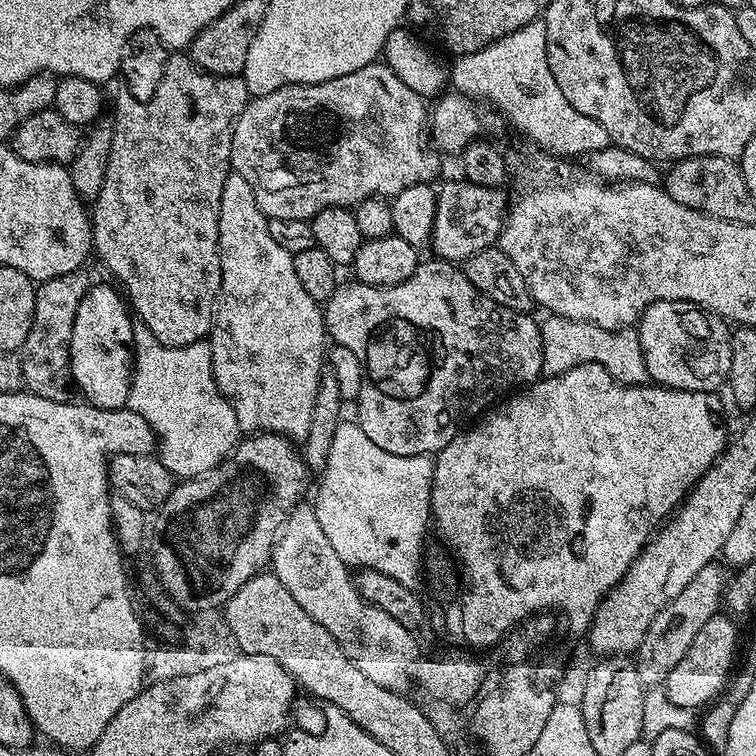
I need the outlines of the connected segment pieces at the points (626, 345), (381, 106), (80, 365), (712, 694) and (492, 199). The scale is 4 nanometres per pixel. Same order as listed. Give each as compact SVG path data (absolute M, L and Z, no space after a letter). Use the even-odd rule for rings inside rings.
M545 315L539 321L542 334L542 346L544 357L542 358L542 373L544 376L560 376L566 370L570 370L579 364L601 364L610 370L610 374L618 382L623 384L646 384L650 377L646 370L646 362L642 358L642 346L640 345L640 333L635 327L621 328L618 332L611 332L597 324L584 324L581 320L567 320L561 316Z
M383 62L367 64L362 66L362 70L354 70L354 74L342 74L342 78L330 78L330 82L321 84L293 82L265 96L249 99L248 105L240 111L240 117L232 125L232 171L246 178L246 182L250 182L258 206L269 220L290 218L311 221L312 217L327 208L352 208L371 196L391 198L406 190L406 186L432 184L440 172L440 159L442 159L441 153L434 147L430 135L429 105L421 96L414 94L414 90L410 90L410 86L406 86L406 82L402 82L402 78L398 78L398 74L394 74Z
M93 283L82 302L78 302L78 314L70 338L72 379L79 395L81 392L84 395L81 397L96 408L125 407L132 385L134 320L125 297L117 289L116 292L108 284Z
M717 614L706 622L706 626L702 626L702 630L698 630L698 638L694 638L690 650L686 650L686 658L670 670L662 685L663 692L674 706L700 710L711 705L725 691L733 671L732 659L736 656L735 623L737 621L731 615Z
M463 178L439 185L430 241L430 248L436 251L433 253L442 260L463 262L478 250L493 247L499 241L506 219L506 203L502 193L500 188L478 186Z

